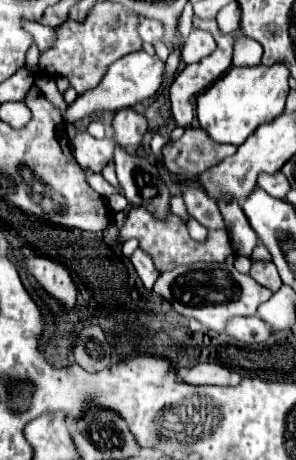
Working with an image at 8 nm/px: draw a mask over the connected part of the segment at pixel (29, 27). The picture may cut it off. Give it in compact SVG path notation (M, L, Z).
M22 19L22 23L24 29L33 36L40 53L48 50L52 46L55 36L54 27L44 26L40 23L32 23L25 19Z

